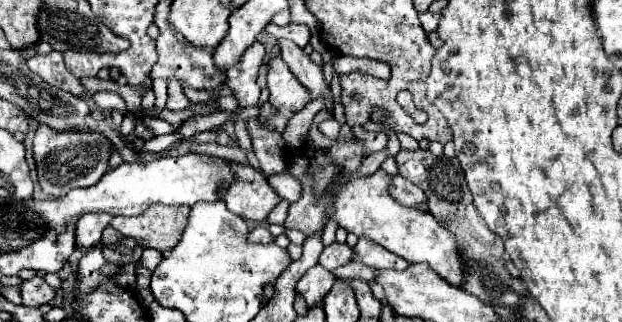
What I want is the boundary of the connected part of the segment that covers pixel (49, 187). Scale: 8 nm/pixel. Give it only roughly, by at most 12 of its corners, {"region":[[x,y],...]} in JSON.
{"region":[[95,131],[33,137],[41,189],[61,197],[95,185],[111,141]]}

